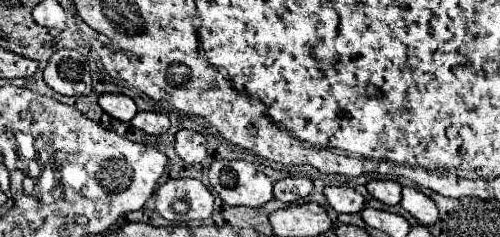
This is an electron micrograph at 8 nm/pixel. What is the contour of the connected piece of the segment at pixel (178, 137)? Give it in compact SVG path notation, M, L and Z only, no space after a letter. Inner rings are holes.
M180 129L174 135L174 149L184 163L200 163L206 157L206 139L192 129Z

